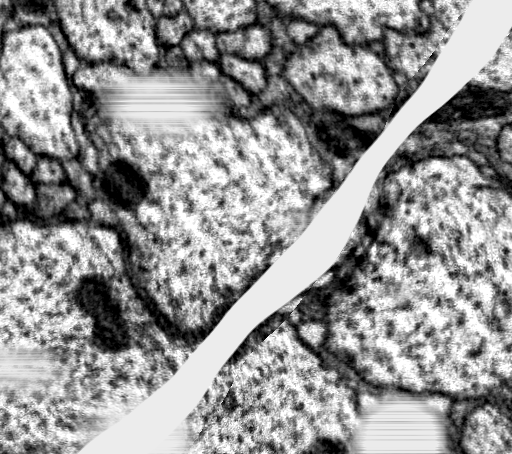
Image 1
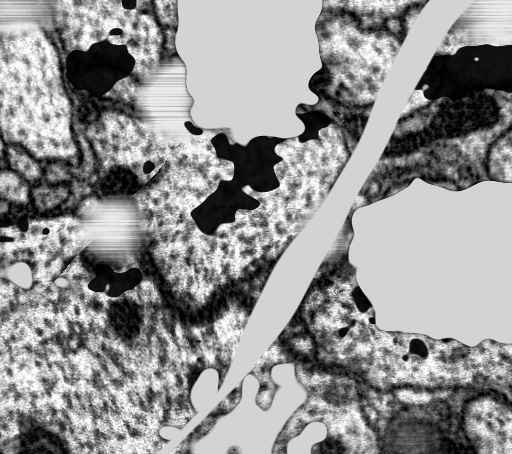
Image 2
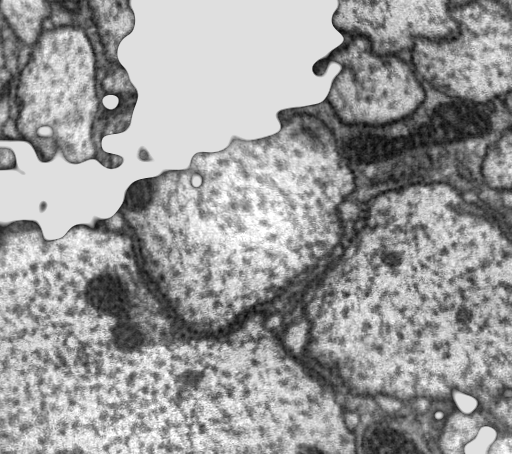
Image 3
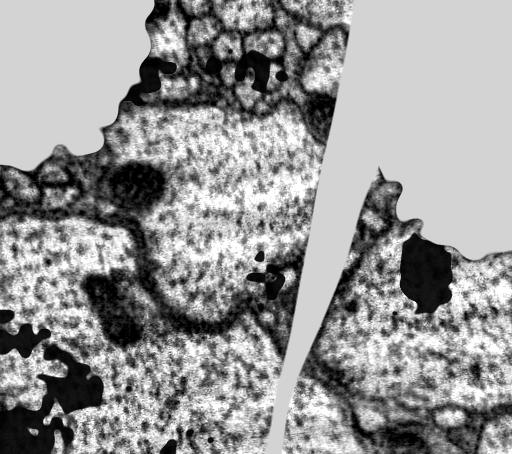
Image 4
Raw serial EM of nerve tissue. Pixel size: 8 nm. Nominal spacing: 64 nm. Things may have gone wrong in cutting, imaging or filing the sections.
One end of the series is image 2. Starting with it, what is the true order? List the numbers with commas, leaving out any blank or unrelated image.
2, 3, 1, 4

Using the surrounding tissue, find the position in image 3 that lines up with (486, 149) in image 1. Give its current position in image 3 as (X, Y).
(475, 173)

